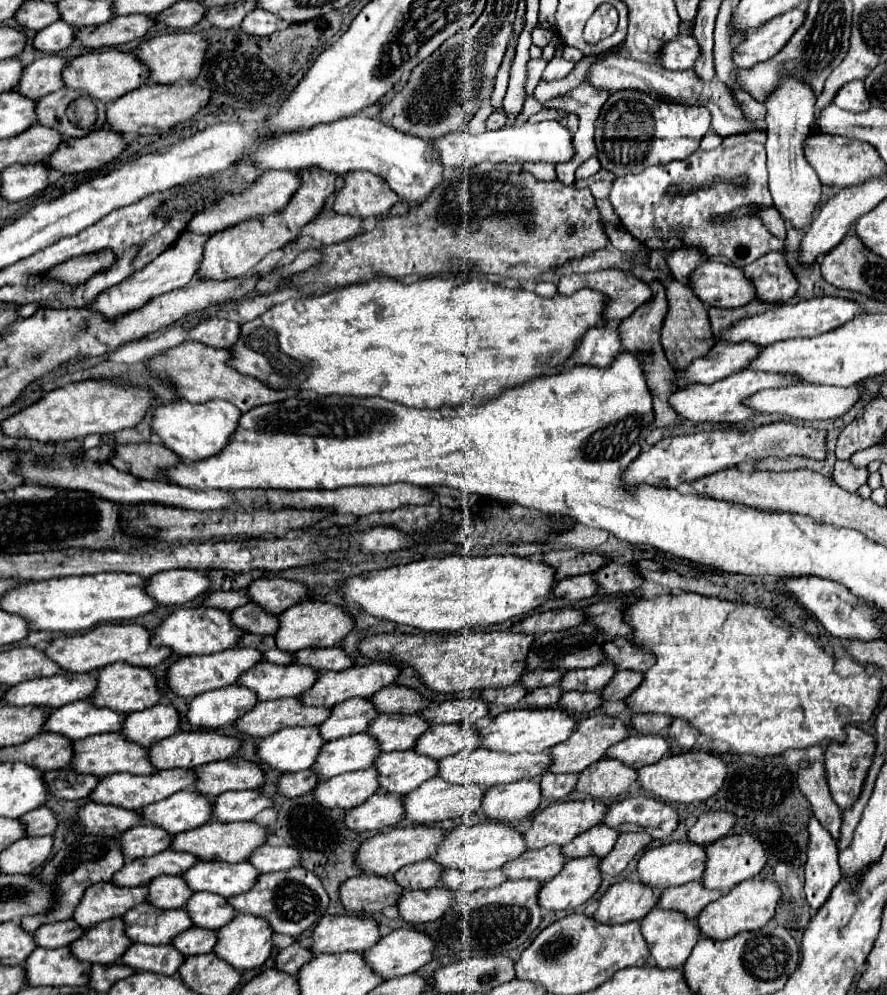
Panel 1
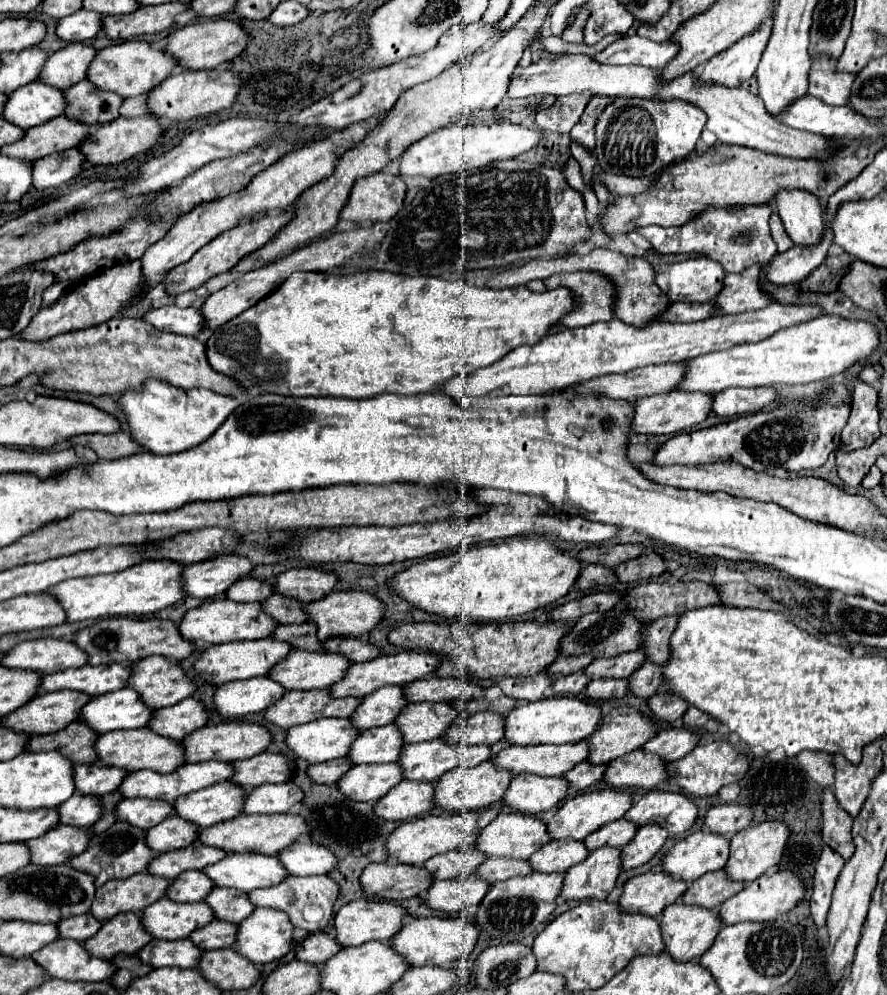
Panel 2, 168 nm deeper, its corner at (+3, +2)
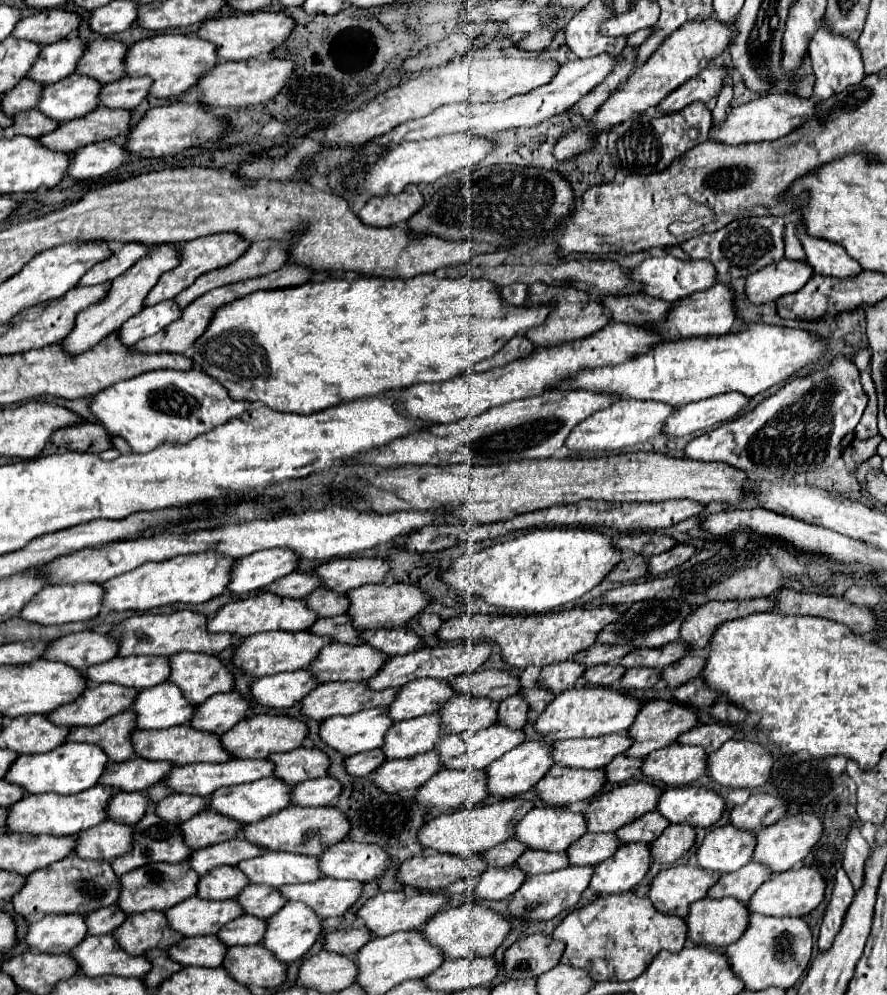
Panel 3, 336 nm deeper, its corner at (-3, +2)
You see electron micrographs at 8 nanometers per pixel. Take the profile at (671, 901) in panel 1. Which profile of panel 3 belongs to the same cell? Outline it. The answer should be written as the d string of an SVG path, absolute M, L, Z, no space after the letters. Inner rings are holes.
M762 863L746 865L734 873L726 873L710 891L708 895L714 899L722 897L736 897L738 901L750 901L756 889L772 877L772 869Z

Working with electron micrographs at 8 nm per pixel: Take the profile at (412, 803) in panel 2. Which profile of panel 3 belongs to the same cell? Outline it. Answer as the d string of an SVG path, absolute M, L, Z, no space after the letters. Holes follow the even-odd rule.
M444 769L418 789L416 801L426 807L458 809L466 803L482 803L488 795L486 769Z

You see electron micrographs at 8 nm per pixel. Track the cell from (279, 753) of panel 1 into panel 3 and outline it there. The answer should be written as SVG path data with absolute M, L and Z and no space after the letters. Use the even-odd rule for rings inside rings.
M372 707L354 715L336 715L320 725L320 737L338 753L350 757L384 745L386 731L394 725L388 707Z

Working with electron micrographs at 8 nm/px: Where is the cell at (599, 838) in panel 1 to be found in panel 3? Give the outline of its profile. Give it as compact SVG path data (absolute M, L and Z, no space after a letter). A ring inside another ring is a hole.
M656 809L642 815L640 819L636 819L634 823L628 823L626 827L618 829L618 839L622 843L632 843L632 841L642 841L642 843L652 843L654 839L660 837L662 829L666 829L666 825L670 825L670 821L666 821L666 817L662 817L662 813L658 813Z

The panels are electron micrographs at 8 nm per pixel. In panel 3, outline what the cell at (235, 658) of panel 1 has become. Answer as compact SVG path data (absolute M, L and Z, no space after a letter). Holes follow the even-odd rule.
M266 631L266 633L250 635L244 639L244 643L236 649L234 665L252 677L276 675L282 671L298 671L308 667L328 643L330 643L330 637L318 637L310 631L296 631L296 633Z

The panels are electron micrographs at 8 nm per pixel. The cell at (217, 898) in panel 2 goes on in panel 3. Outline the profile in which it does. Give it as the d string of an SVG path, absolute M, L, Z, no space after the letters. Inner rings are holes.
M248 885L238 897L238 903L246 913L256 917L272 917L278 909L282 909L288 901L282 901L282 893L270 885Z

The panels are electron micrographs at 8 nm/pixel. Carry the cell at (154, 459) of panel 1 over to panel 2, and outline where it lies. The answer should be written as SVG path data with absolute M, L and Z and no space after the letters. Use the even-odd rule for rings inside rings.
M124 431L114 433L114 435L100 435L100 433L78 435L78 437L72 437L70 441L76 445L88 445L104 461L130 457L134 453L144 451L142 445L136 445L136 441L132 441L132 437L128 437L128 433L124 433Z

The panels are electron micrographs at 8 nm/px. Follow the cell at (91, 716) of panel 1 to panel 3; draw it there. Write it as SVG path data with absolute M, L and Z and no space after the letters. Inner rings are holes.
M166 681L152 689L142 689L132 705L138 715L138 729L166 729L174 725L186 725L196 707L184 699L182 689Z

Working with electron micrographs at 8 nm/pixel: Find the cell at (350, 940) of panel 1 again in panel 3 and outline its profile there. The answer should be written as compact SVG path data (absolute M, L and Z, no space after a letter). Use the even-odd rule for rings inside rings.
M388 891L380 893L364 903L364 907L358 911L358 915L364 919L366 927L372 931L374 937L382 935L392 935L396 931L412 931L418 929L422 923L426 923L430 917L434 917L448 901L448 895L444 893L430 893L430 891L420 891L412 897L408 897L404 891Z

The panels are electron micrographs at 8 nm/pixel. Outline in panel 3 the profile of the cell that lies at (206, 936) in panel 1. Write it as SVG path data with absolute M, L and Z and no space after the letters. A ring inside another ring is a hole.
M242 915L228 925L224 925L218 933L218 937L228 945L254 945L262 943L266 931L266 919L254 917L254 915Z

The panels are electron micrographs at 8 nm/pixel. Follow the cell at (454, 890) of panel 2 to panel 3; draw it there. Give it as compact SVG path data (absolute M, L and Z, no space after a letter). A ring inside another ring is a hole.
M518 865L502 867L502 869L486 869L480 877L480 883L474 887L474 895L482 901L500 901L510 899L518 885L526 881L526 873L518 869Z

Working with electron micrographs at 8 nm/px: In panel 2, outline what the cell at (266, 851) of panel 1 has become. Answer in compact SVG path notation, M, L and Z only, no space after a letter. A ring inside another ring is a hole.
M314 843L288 845L288 849L276 853L276 857L290 875L324 875L336 865L336 857L326 847Z

